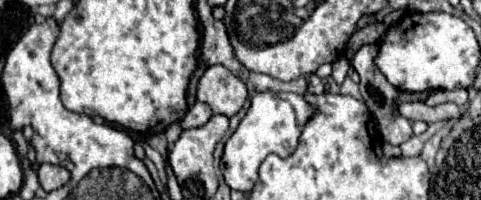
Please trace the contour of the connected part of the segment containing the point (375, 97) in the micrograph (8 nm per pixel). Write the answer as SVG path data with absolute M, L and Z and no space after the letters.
M368 44L368 46L362 46L356 56L352 58L352 66L354 70L358 72L360 76L360 94L380 130L380 136L382 140L390 142L390 144L402 144L406 142L410 136L412 136L412 122L402 118L396 110L396 104L398 104L398 90L392 88L392 84L388 84L388 80L384 80L384 74L376 68L374 60L376 60L376 52L378 52L378 46L376 44Z

